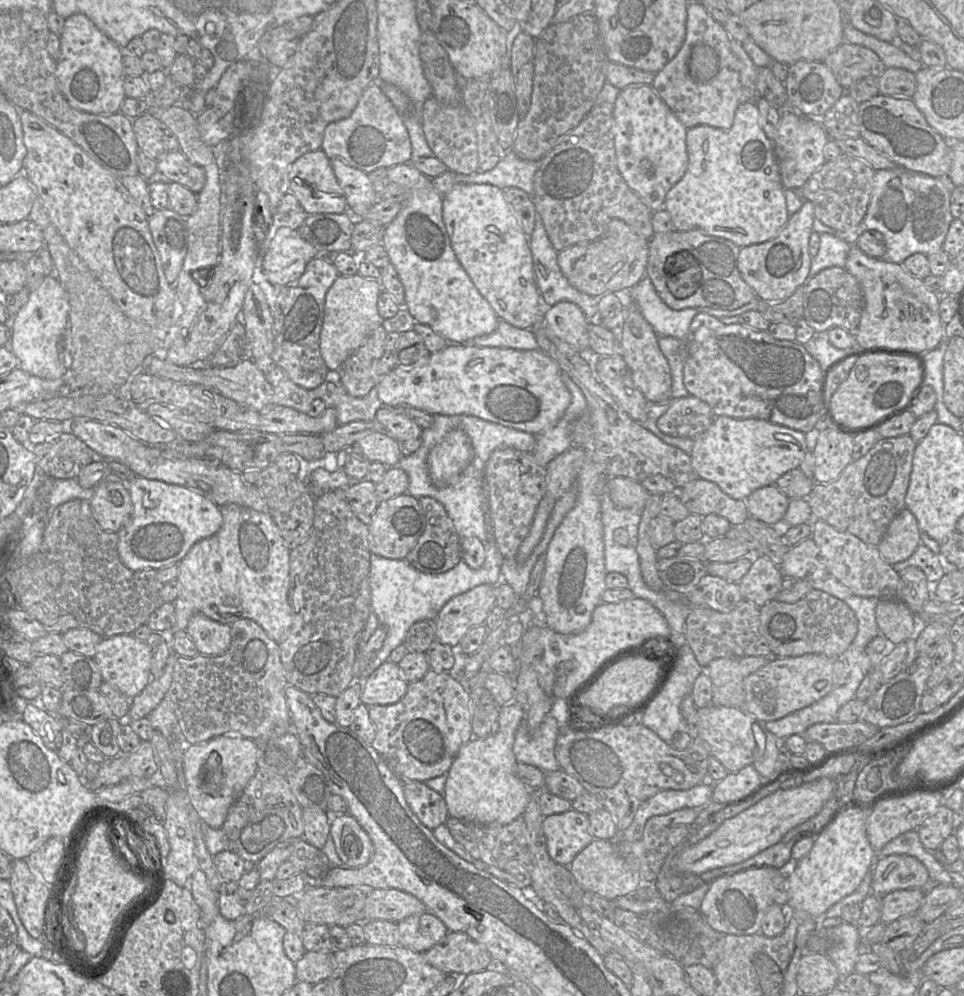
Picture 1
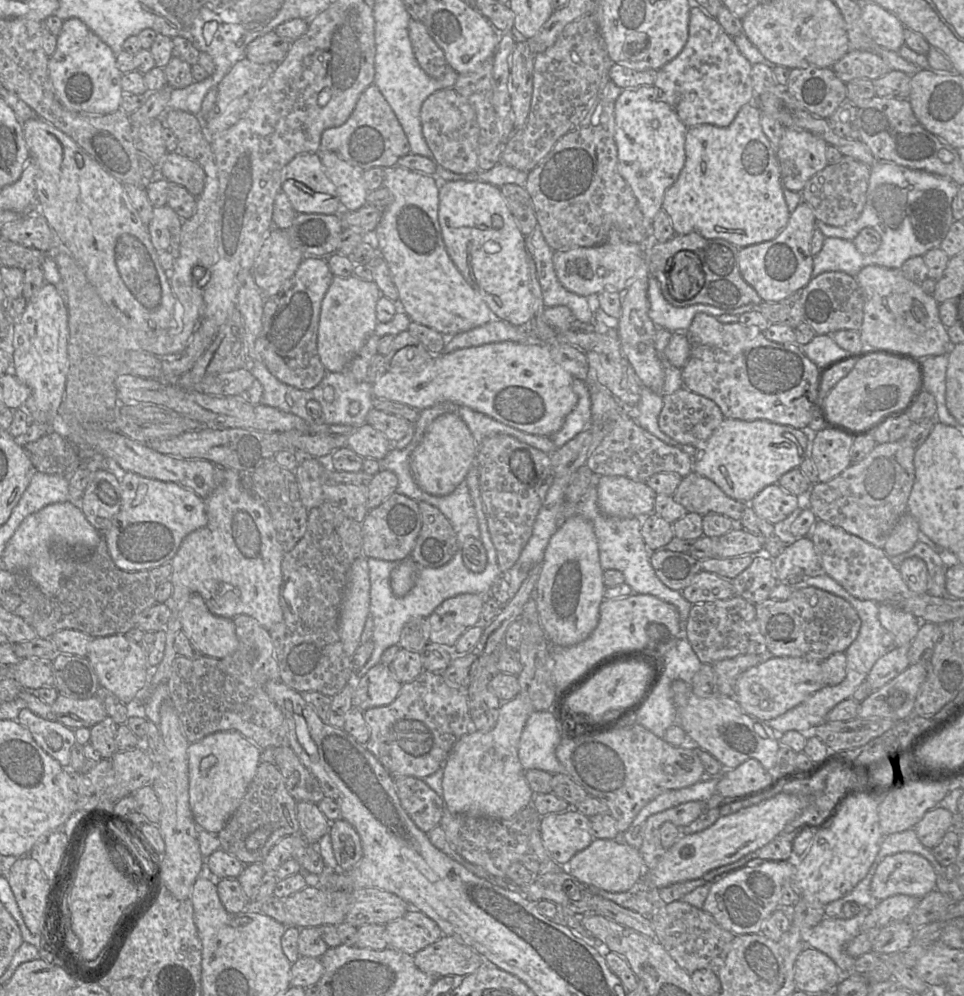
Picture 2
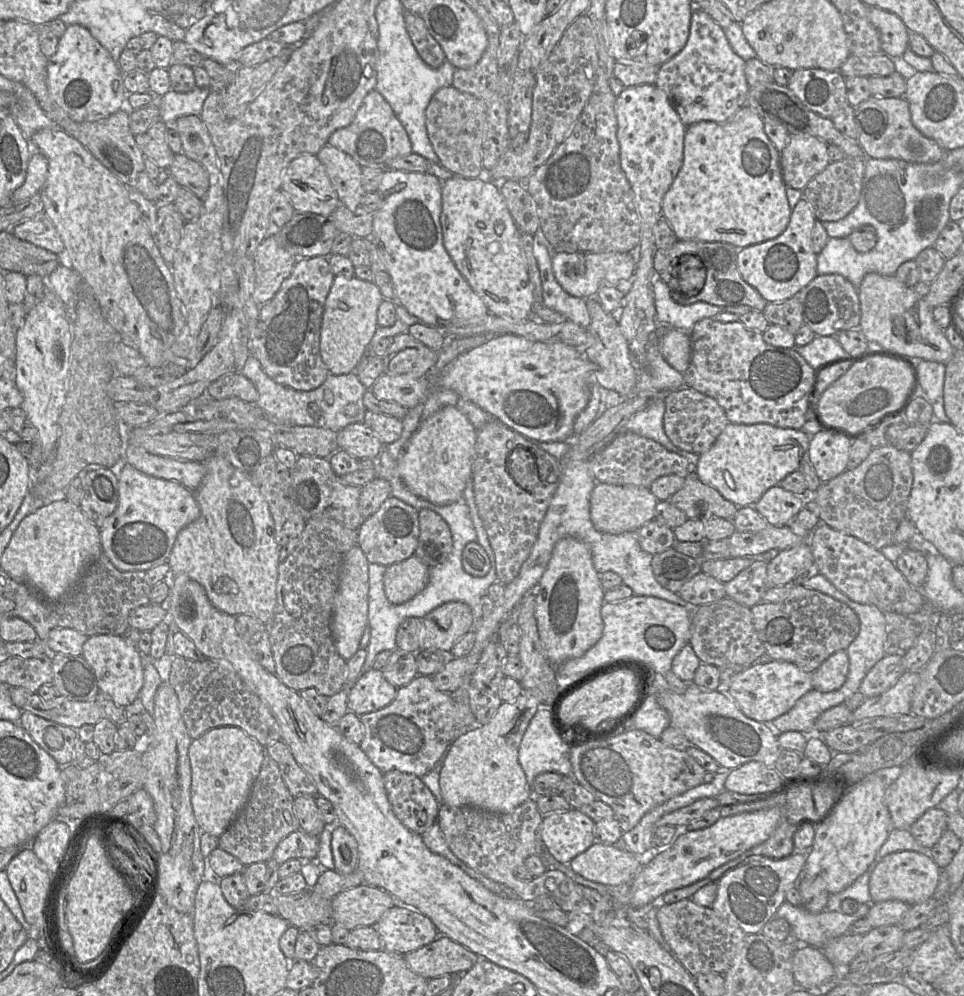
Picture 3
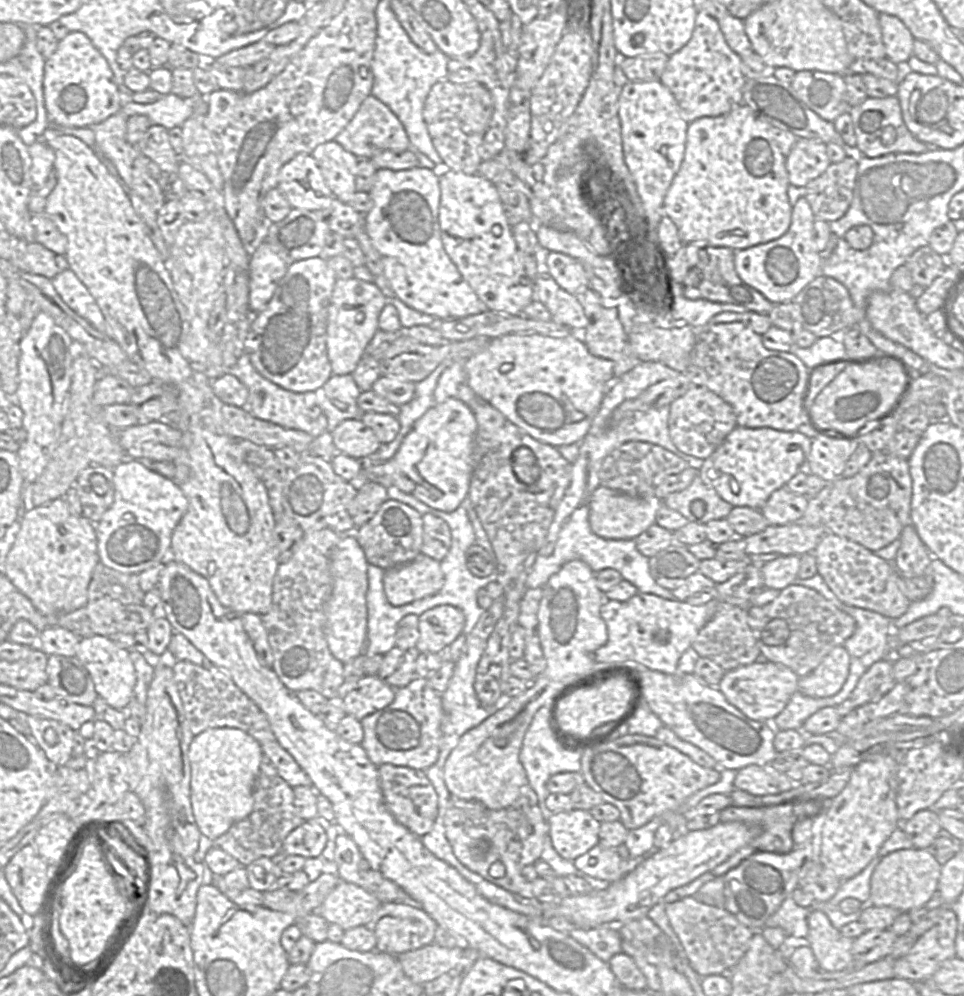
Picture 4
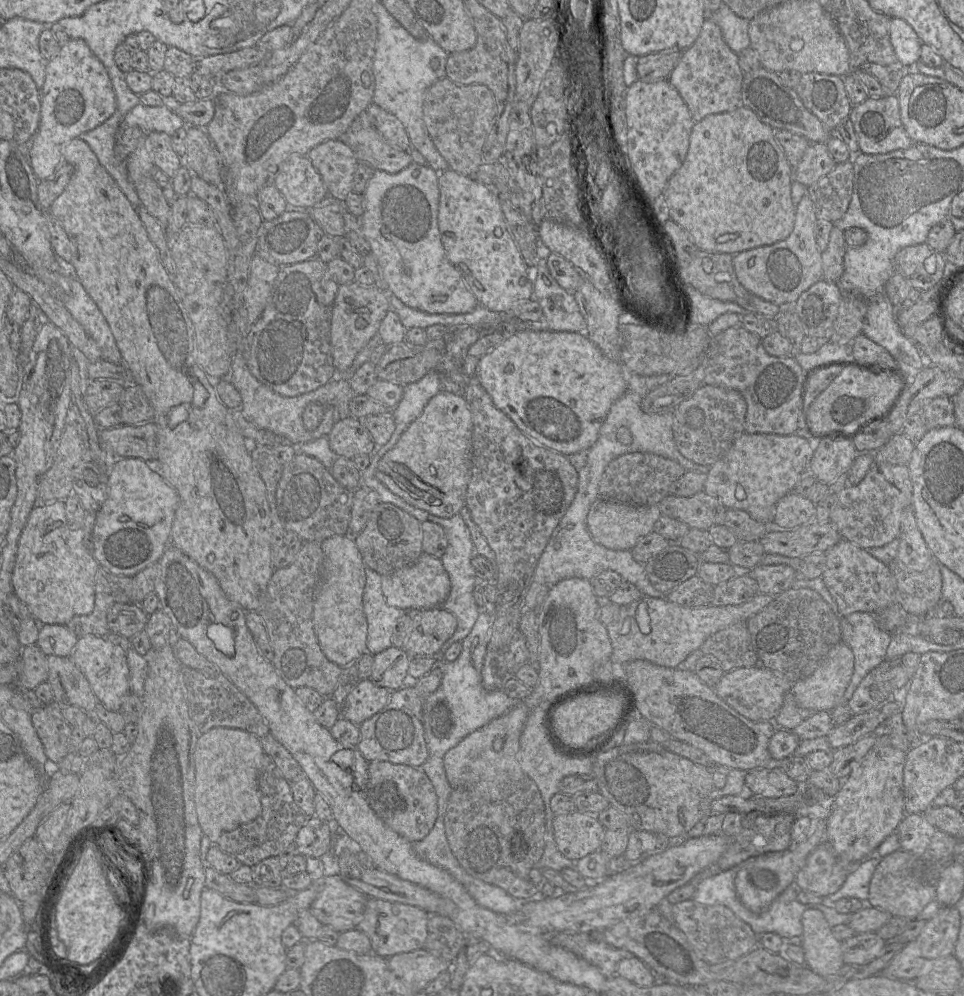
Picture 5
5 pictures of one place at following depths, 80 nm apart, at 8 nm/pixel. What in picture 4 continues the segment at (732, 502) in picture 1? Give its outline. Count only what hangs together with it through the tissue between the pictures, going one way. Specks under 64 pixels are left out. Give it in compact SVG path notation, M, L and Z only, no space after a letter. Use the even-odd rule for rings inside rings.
M699 475L686 489L669 494L662 502L681 513L688 521L704 525L711 520L725 519L733 509L733 505L723 500L713 488L705 485Z

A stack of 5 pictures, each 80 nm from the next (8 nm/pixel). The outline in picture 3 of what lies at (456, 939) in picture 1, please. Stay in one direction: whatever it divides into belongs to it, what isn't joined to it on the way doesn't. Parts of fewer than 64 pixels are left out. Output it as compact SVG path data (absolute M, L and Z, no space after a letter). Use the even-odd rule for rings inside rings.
M439 934L430 944L404 955L410 970L430 980L445 974L463 974L480 959L478 955Z

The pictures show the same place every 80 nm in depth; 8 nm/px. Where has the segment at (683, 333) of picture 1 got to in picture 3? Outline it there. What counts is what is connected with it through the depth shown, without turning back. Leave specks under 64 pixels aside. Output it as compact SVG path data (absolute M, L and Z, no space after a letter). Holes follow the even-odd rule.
M659 278L652 284L656 321L661 325L690 333L694 325L703 318L712 318L720 313L744 315L753 310L749 306L721 307L706 302L680 305L671 297L668 285Z

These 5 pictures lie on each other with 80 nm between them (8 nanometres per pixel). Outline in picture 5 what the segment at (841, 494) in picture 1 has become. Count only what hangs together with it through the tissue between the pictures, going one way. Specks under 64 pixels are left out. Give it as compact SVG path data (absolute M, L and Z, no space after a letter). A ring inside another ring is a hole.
M874 464L859 484L855 486L847 486L839 493L838 499L830 511L829 521L835 526L835 528L841 535L842 539L848 540L849 542L855 544L860 548L871 549L876 547L882 547L892 542L894 539L899 538L903 511L906 507L910 507L911 505L912 505L912 483L910 480L908 465Z

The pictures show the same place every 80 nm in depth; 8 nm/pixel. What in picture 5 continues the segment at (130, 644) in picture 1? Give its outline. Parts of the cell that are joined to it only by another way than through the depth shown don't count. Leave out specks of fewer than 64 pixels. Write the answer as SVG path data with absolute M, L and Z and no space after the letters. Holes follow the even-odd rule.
M85 635L78 638L70 659L88 680L97 700L106 709L120 712L124 698L131 693L127 653L121 647L109 642L105 637Z

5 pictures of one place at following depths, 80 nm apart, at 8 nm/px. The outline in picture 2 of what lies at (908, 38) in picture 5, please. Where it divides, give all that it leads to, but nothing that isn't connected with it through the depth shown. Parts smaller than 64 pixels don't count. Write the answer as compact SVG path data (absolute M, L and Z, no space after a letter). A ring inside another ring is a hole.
M862 3L861 19L865 31L878 45L892 51L898 51L904 45L905 26L879 4Z

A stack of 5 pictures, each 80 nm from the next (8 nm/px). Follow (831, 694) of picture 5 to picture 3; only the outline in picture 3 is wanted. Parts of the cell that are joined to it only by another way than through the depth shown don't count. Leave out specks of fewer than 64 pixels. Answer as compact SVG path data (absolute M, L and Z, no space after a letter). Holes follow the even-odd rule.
M847 651L833 653L811 674L813 689L824 693L840 689L847 679L848 671Z

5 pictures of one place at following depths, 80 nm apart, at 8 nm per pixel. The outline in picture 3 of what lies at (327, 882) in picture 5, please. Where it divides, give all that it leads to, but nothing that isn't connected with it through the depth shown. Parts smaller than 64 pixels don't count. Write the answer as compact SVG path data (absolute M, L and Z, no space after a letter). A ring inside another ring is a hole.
M367 884L352 887L332 898L332 923L349 931L373 926L395 904L396 899L378 887Z

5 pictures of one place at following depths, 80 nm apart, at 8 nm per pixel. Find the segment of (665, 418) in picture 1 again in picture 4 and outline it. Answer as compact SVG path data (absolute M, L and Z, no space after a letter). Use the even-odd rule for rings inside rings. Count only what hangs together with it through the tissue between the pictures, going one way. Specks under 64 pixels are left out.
M692 386L670 405L669 435L674 445L683 453L706 459L738 425L730 404L704 386Z

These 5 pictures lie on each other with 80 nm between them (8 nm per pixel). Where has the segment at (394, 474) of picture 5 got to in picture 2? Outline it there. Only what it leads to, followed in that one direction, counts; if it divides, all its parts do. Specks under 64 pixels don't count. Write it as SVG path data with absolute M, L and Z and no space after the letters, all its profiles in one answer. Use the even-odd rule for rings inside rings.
M454 413L442 414L428 426L421 443L410 456L413 479L428 494L448 495L466 479L470 468L476 464L477 452L477 444L460 416Z

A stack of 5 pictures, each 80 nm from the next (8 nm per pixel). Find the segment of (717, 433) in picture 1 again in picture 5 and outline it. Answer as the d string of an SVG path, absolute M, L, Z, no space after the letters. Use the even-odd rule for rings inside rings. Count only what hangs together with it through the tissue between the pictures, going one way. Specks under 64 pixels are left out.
M743 432L730 448L709 467L703 490L708 495L717 498L727 509L744 510L755 520L771 526L778 501L793 492L801 475L809 471L814 444L815 441L795 434Z

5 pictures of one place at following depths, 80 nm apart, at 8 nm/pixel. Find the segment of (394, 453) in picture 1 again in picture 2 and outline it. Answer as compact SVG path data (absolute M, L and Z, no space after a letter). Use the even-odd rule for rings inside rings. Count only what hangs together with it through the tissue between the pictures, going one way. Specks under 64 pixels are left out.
M369 424L355 428L347 440L347 446L364 458L382 461L392 448L393 443Z

